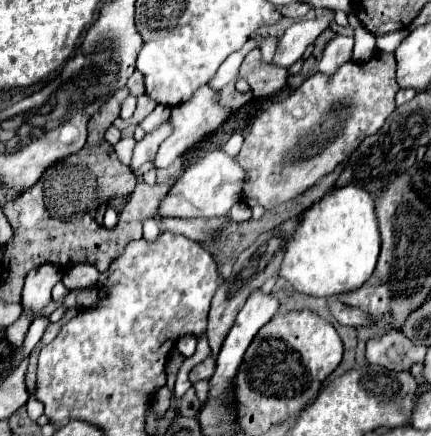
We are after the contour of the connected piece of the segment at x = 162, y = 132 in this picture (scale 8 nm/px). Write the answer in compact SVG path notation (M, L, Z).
M169 121L167 123L163 123L161 127L157 127L155 131L151 131L151 133L147 133L137 145L135 145L135 149L133 149L133 157L131 157L131 163L129 163L129 167L133 169L133 171L137 171L143 163L147 163L147 161L151 161L153 157L155 157L155 153L157 153L157 147L159 147L159 143L168 137L173 131L173 126Z

